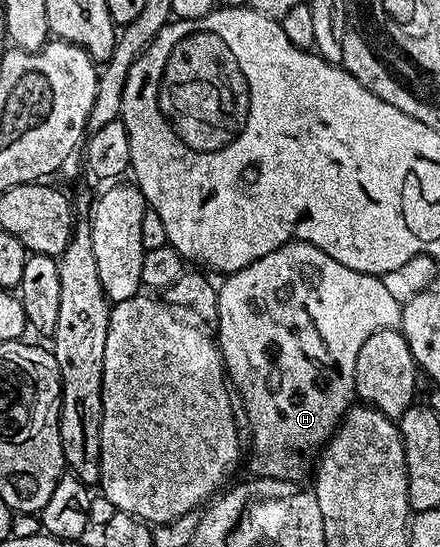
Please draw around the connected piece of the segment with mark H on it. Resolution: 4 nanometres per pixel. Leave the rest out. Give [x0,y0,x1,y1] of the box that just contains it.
[216,242,356,482]

